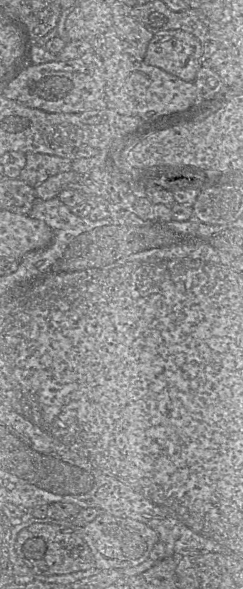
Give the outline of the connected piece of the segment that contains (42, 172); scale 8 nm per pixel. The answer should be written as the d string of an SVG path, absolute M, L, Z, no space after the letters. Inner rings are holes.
M26 153L26 165L20 179L36 188L49 177L72 170L72 161L68 158L44 154Z

